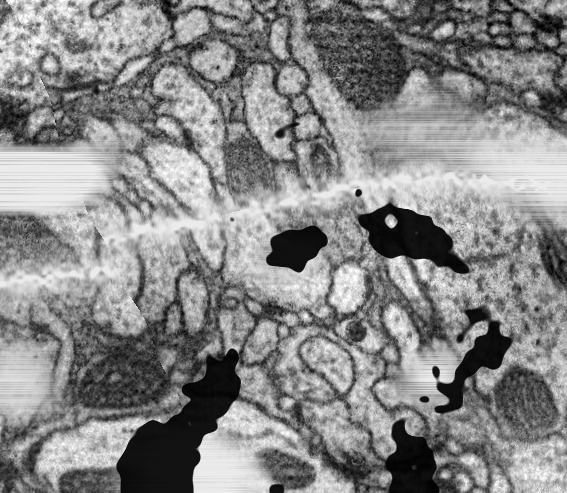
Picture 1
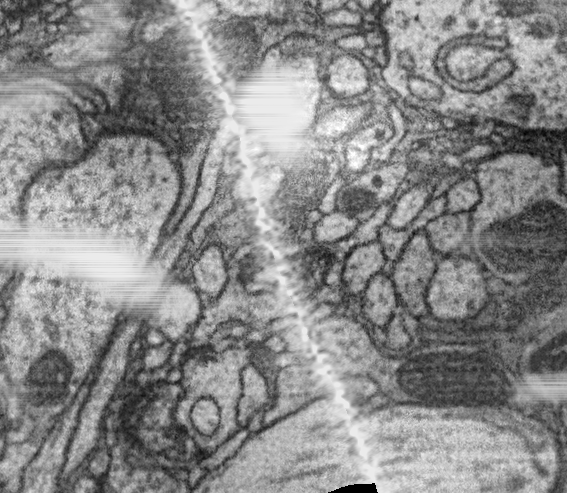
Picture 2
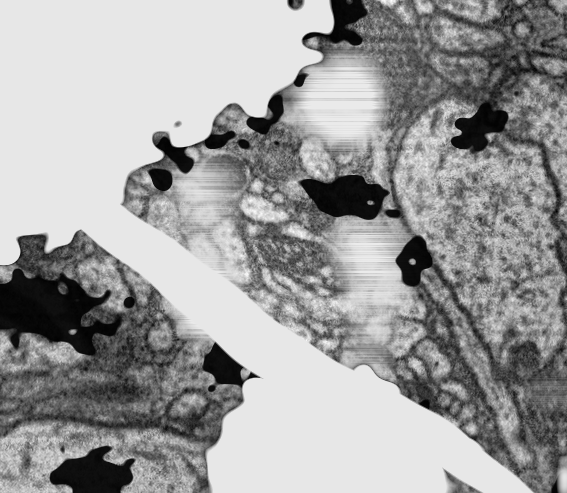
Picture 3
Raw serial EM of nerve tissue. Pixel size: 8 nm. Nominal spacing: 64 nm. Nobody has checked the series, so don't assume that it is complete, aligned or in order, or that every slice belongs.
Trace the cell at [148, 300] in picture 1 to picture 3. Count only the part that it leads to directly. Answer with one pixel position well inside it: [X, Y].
[163, 218]

